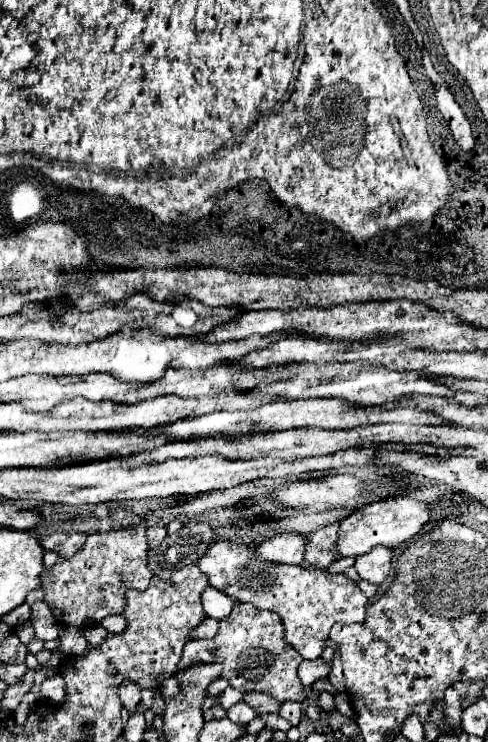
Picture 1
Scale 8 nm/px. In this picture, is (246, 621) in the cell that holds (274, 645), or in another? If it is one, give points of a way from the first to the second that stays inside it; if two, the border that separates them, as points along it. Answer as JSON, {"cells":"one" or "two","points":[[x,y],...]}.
{"cells":"one","points":[[267,639]]}

